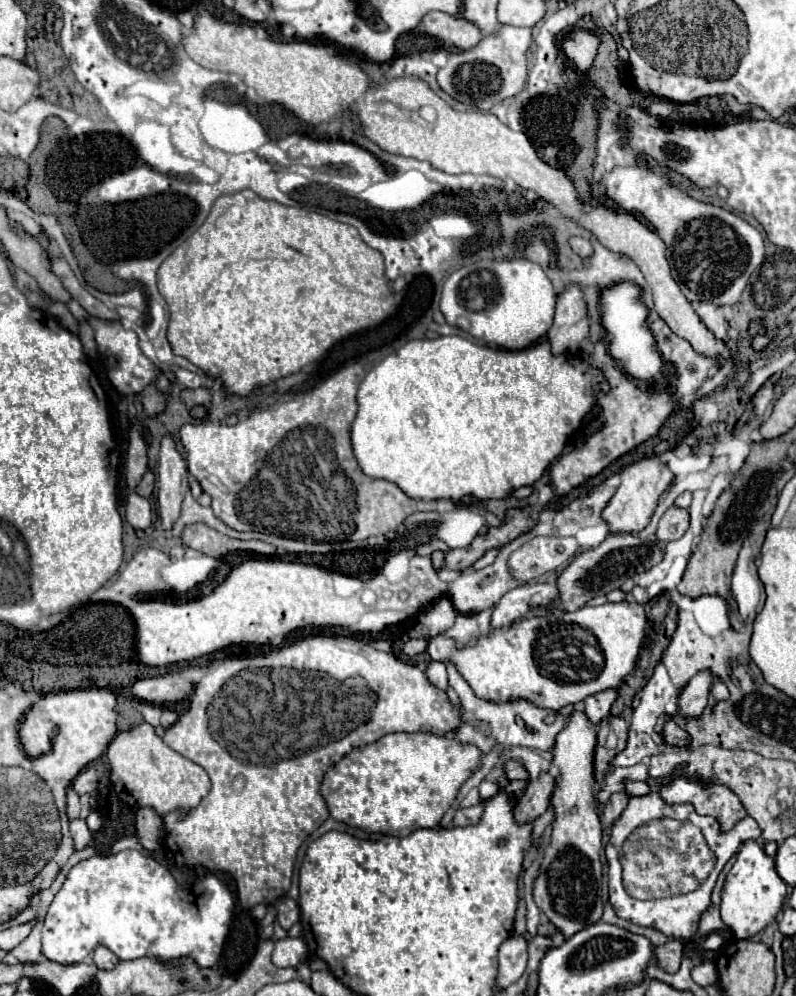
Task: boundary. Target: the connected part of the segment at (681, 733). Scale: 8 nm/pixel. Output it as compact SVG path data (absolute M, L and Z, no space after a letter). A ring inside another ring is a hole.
M673 718L665 720L661 736L663 736L665 744L671 744L671 746L687 746L689 744L689 734Z

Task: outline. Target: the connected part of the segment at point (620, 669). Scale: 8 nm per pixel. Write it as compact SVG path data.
M607 602L601 606L583 606L575 612L557 612L545 616L531 616L509 626L491 628L487 636L479 636L473 644L457 646L453 638L439 634L429 640L427 652L437 662L453 662L457 672L473 688L477 698L487 702L513 702L529 700L539 708L561 710L567 704L579 704L587 696L603 692L607 688L617 688L619 682L633 672L639 648L647 632L647 616L637 602Z

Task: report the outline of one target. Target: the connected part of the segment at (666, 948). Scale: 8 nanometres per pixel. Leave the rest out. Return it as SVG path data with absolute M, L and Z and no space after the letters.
M671 940L659 948L655 948L655 956L659 960L659 966L669 972L675 974L679 970L681 964L681 956L683 956L683 942L681 940Z

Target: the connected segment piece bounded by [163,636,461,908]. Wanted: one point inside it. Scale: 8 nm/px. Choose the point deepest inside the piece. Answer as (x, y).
(289, 715)

